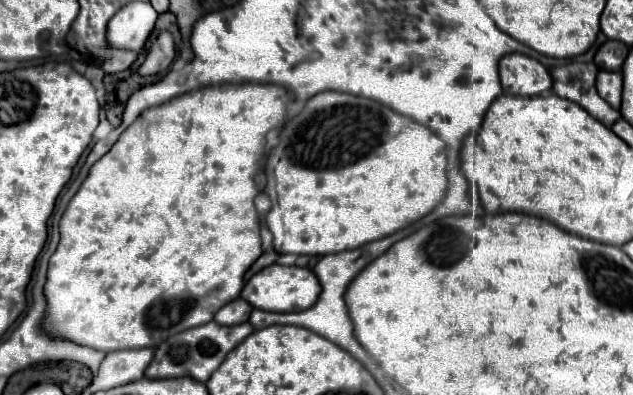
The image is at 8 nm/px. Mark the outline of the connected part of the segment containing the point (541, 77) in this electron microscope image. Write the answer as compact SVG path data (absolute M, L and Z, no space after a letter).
M509 53L501 57L499 79L503 93L509 95L531 97L551 89L549 71L539 61L521 53Z

